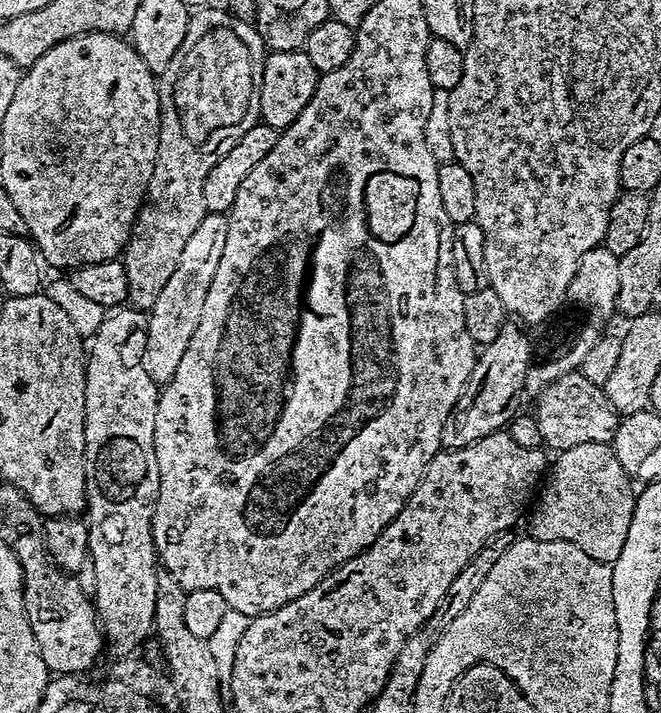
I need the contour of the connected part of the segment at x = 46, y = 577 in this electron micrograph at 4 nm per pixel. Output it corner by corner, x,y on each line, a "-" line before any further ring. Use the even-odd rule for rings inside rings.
47,551
19,552
16,556
24,571
24,609
28,615
30,626
34,630
34,638
38,642
38,650
42,654
42,662
46,662
49,673
61,676
84,674
87,668
96,664
100,651
106,648
103,631
100,627
100,618
96,615
96,605
84,593
75,575
62,572
52,563

